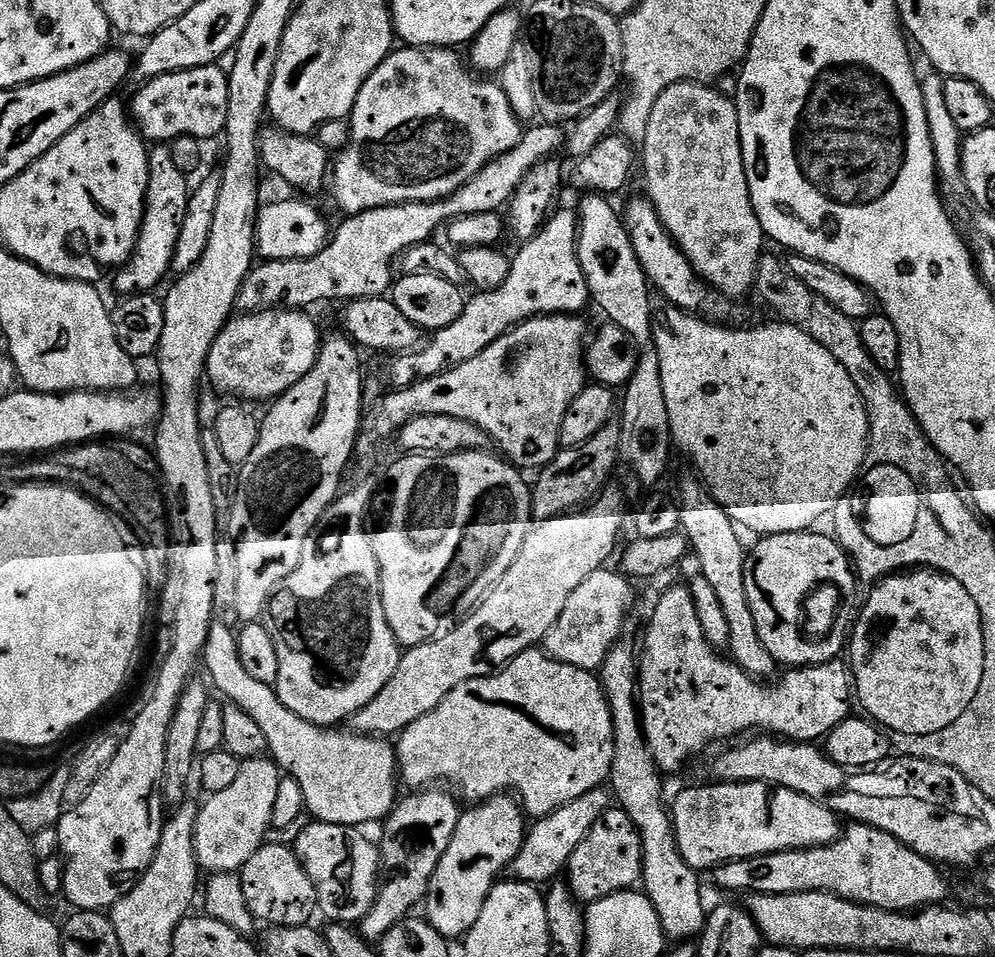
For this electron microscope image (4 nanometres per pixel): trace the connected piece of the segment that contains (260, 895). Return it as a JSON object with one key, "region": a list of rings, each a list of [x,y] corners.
{"region":[[[265,842],[239,873],[243,893],[246,894],[246,906],[250,906],[250,914],[261,925],[268,924],[272,928],[293,928],[308,926],[313,923],[312,915],[317,915],[319,896],[310,874],[304,869],[304,864],[296,855],[295,847],[284,844]]]}

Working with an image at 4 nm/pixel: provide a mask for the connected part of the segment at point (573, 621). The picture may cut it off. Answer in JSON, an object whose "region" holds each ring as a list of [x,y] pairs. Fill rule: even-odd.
{"region":[[[601,570],[590,574],[566,602],[562,618],[554,622],[552,629],[544,635],[543,651],[553,656],[558,662],[578,666],[587,672],[596,672],[610,654],[610,650],[621,643],[624,627],[628,624],[628,615],[632,612],[632,603],[636,596],[632,593],[633,585],[629,577],[619,571]]]}

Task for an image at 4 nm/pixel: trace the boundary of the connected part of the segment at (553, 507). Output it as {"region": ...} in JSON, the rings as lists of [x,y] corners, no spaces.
{"region":[[[609,422],[582,446],[565,448],[556,453],[553,460],[539,473],[531,485],[532,515],[537,521],[564,516],[568,512],[583,509],[609,483],[608,480],[620,460],[620,426]]]}

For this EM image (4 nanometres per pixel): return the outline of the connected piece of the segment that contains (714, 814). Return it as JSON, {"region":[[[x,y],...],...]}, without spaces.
{"region":[[[762,782],[711,783],[705,788],[688,788],[685,792],[678,793],[676,808],[674,804],[676,841],[684,861],[692,868],[712,870],[729,860],[741,860],[771,852],[792,852],[796,848],[821,848],[823,844],[832,844],[840,837],[841,817],[794,790],[777,788],[770,791],[769,785]]]}

